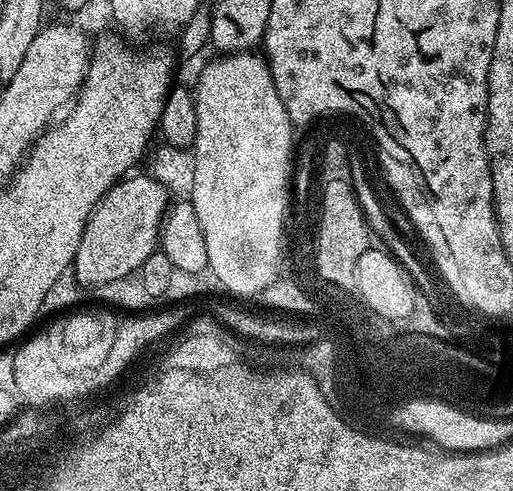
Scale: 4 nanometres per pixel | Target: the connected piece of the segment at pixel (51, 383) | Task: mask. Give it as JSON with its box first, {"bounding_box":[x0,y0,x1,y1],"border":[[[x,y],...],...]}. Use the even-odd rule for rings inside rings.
{"bounding_box":[16,309,116,408],"border":[[[112,309],[78,310],[45,322],[37,335],[29,334],[23,340],[24,351],[16,355],[16,383],[20,383],[20,395],[32,399],[33,407],[47,408],[52,405],[52,395],[72,395],[72,391],[80,391],[80,387],[88,383],[88,375],[108,359],[108,347],[116,343],[116,319],[112,319]]]}

